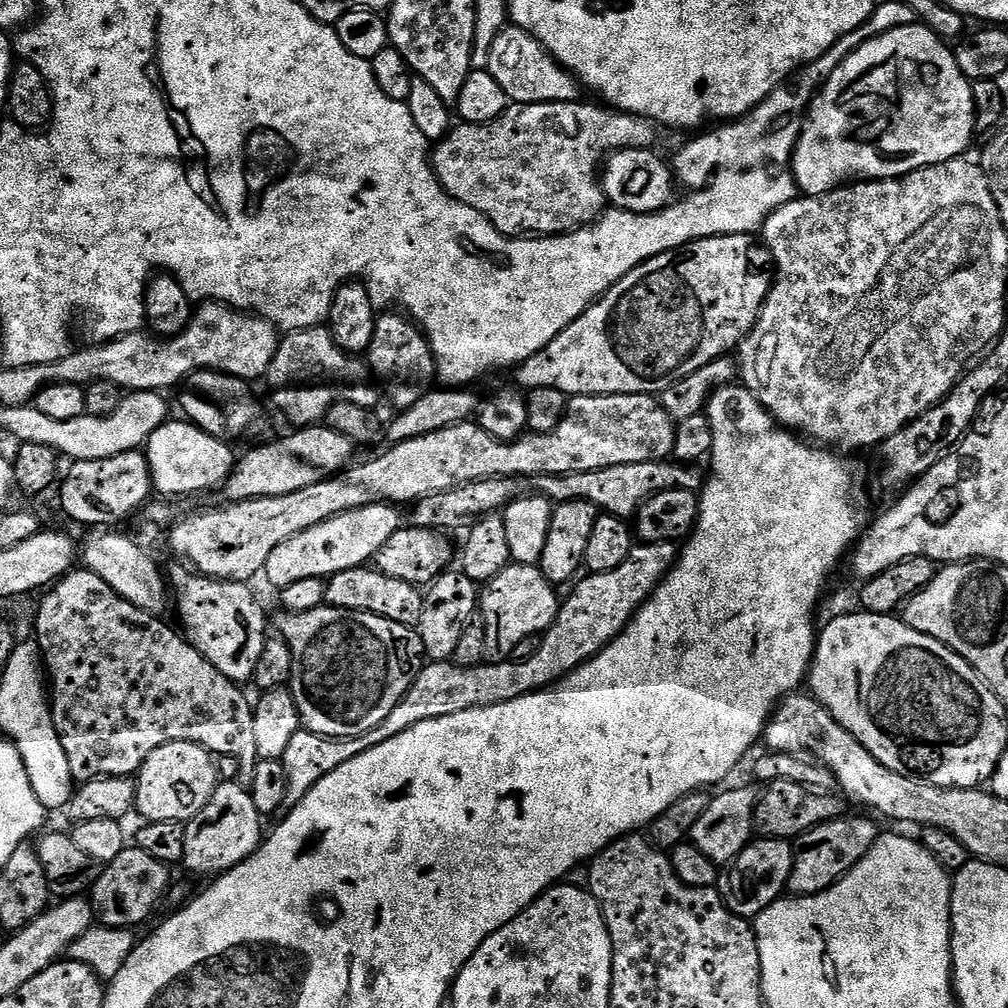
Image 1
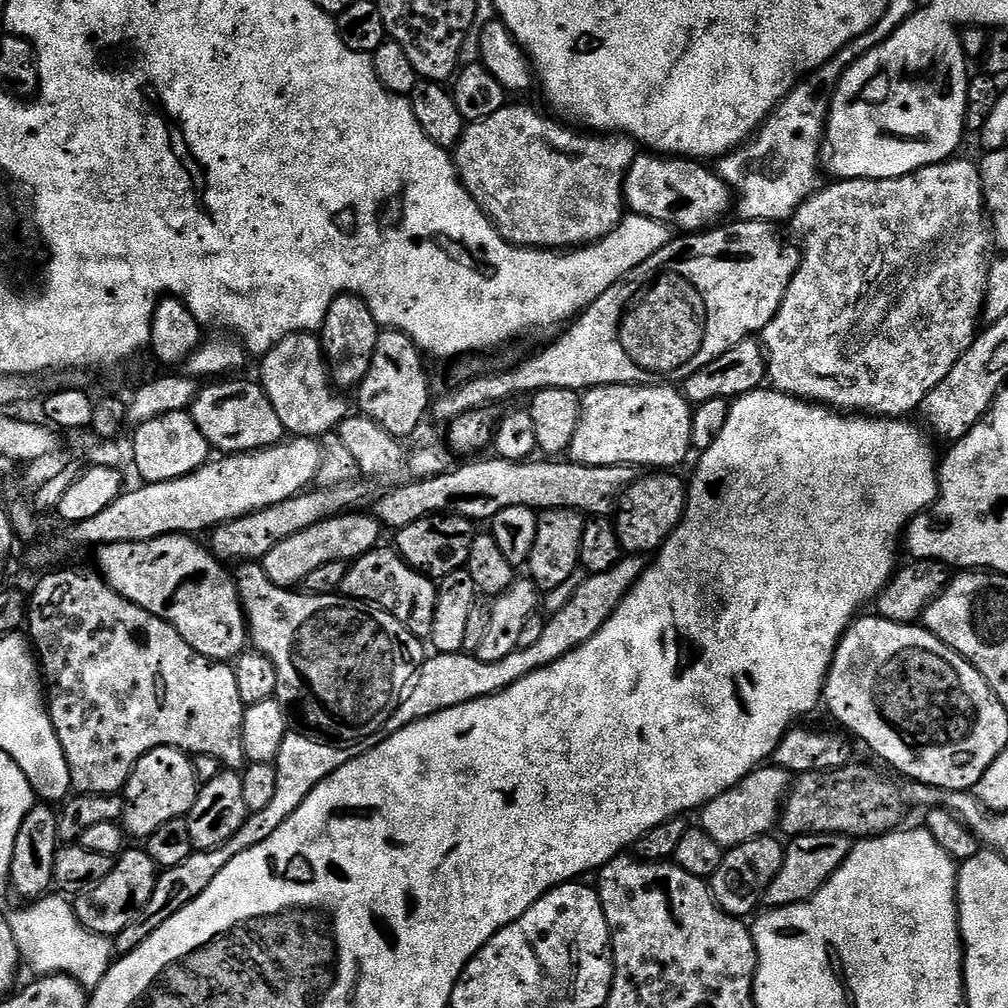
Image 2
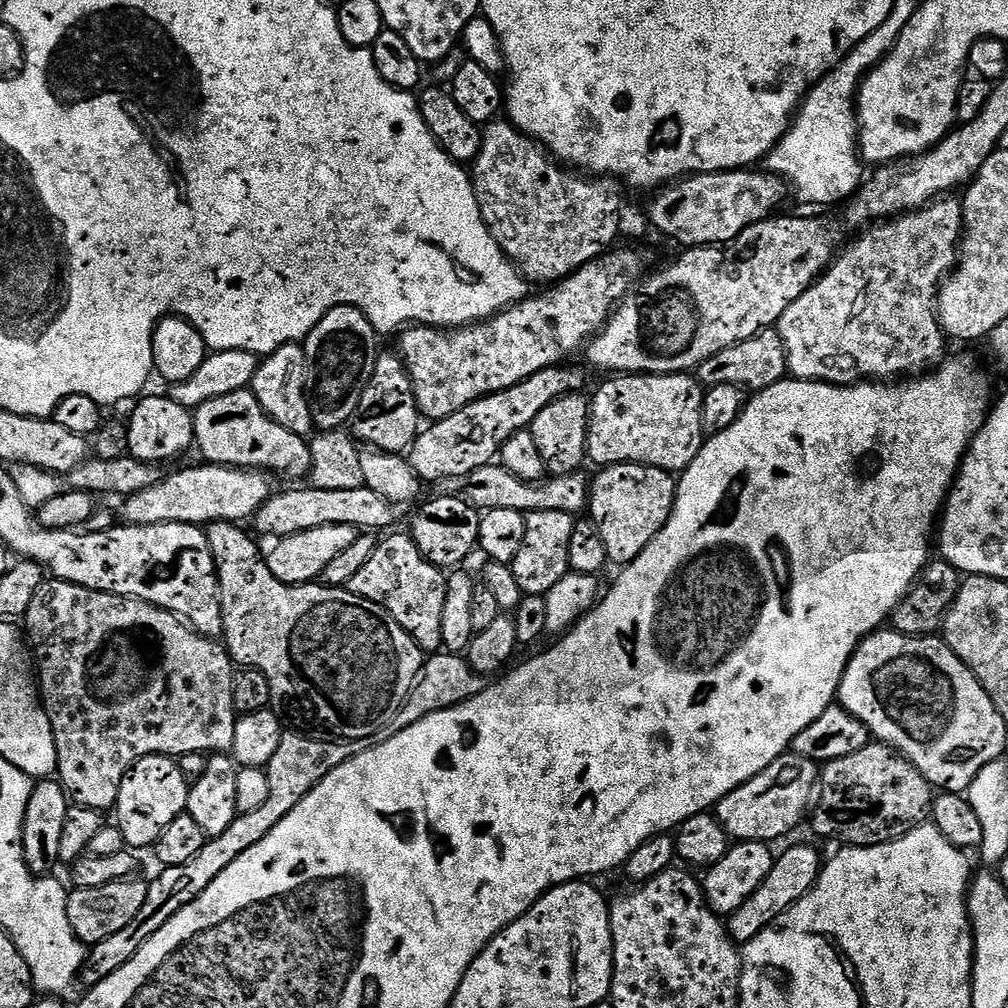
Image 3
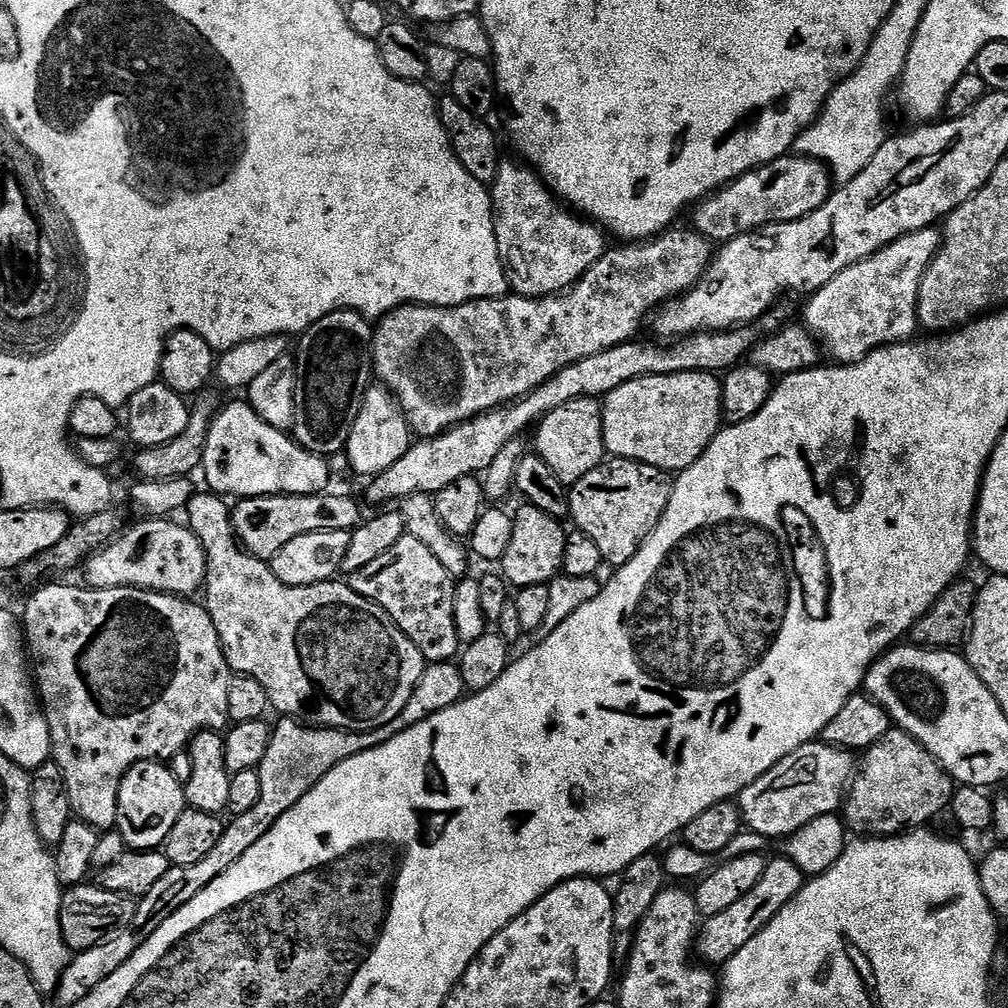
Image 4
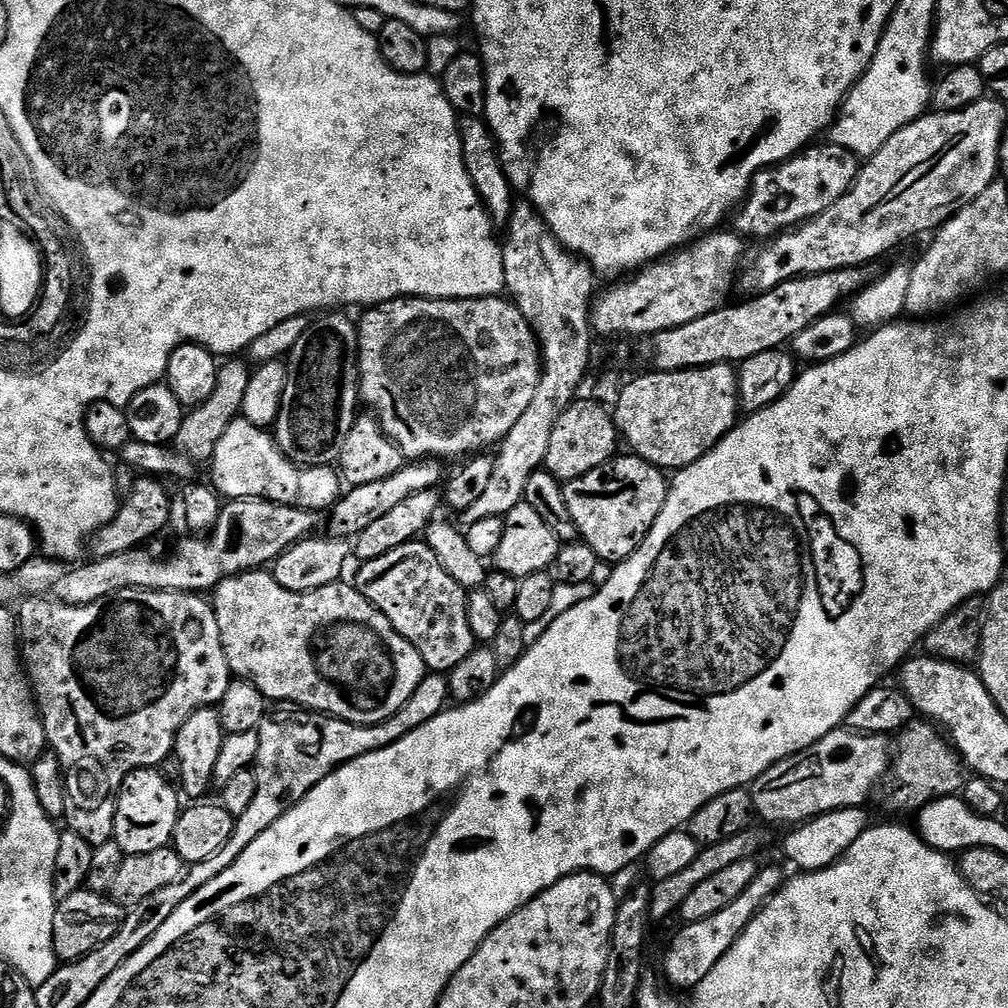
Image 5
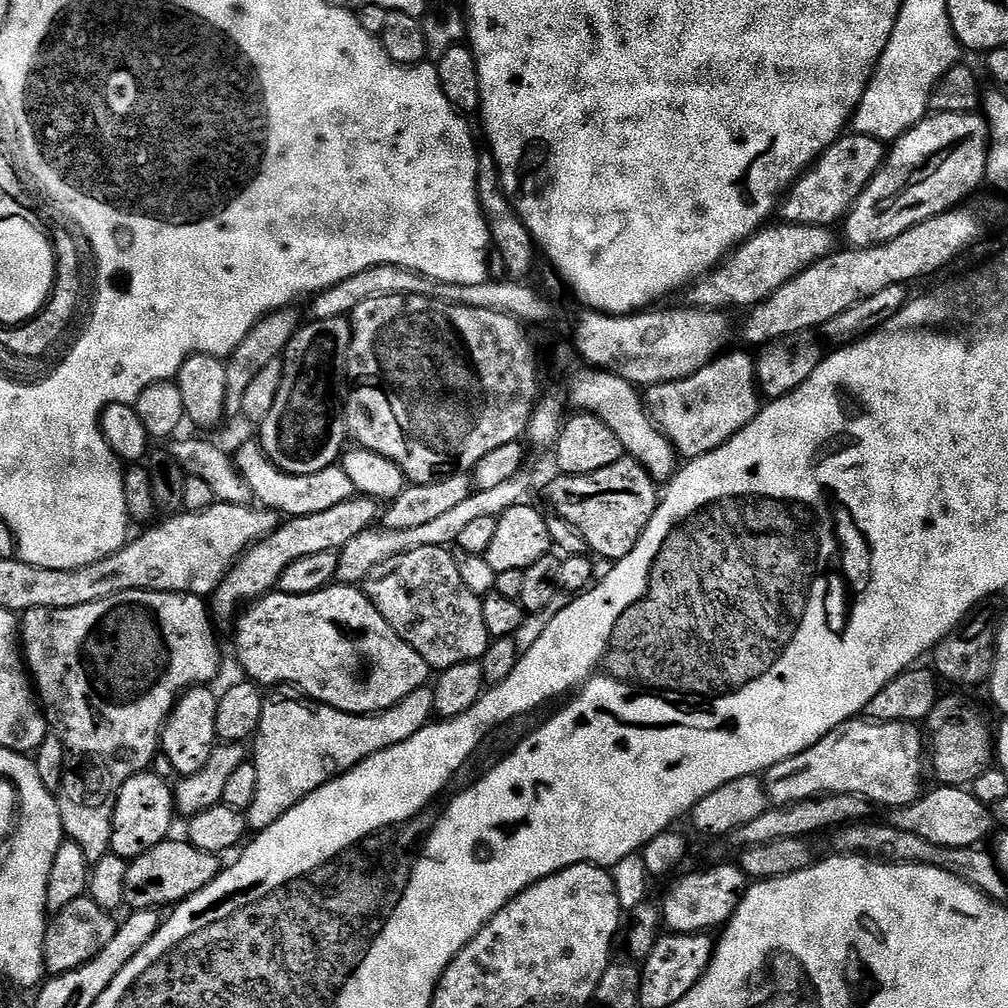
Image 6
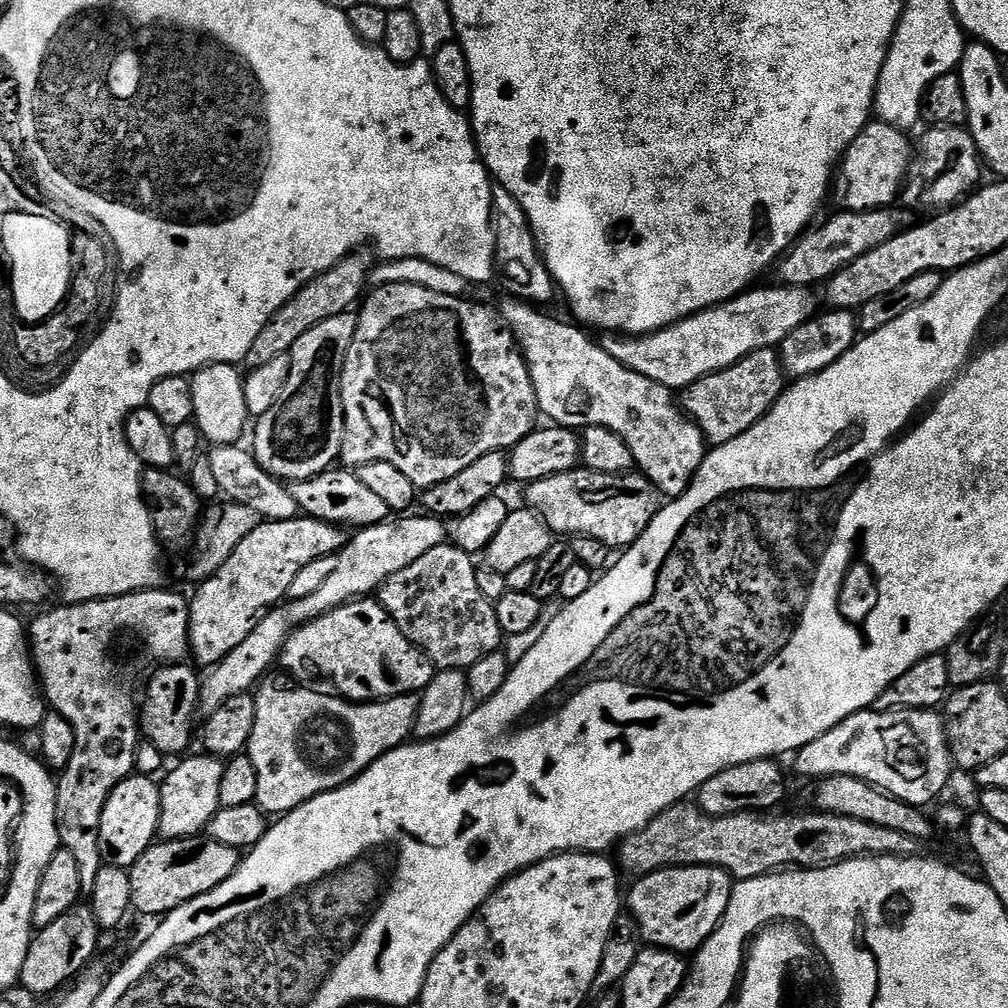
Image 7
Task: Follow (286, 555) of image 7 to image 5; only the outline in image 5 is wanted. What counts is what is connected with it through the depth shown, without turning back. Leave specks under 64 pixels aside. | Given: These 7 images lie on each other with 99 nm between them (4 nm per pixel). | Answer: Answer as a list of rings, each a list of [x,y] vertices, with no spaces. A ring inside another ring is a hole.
[[[418,460],[405,463],[398,474],[390,474],[390,478],[381,478],[379,482],[370,482],[357,488],[349,487],[331,507],[332,517],[329,520],[327,517],[326,520],[326,528],[327,524],[329,528],[327,531],[336,538],[360,536],[366,526],[371,526],[376,519],[382,518],[389,510],[394,510],[394,506],[399,506],[405,498],[410,498],[410,494],[418,494],[431,488],[439,489],[446,480],[444,468],[445,465],[438,460]]]

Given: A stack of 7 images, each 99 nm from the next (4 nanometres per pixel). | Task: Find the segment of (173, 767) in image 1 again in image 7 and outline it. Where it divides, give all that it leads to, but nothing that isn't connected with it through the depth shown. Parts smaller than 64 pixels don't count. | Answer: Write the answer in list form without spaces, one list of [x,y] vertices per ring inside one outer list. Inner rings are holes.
[[[127,776],[106,798],[98,834],[98,846],[104,864],[113,868],[131,868],[147,848],[152,847],[160,831],[160,785],[153,777]]]

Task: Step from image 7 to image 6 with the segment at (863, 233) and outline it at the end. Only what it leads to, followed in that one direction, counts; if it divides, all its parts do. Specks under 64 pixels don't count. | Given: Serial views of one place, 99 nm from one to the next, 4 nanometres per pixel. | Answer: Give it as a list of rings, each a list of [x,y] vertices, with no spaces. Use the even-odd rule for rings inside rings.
[[[780,222],[777,228],[765,226],[749,240],[745,240],[718,268],[691,285],[691,303],[709,310],[728,308],[751,309],[768,300],[782,286],[807,272],[837,251],[836,236],[827,224],[806,226]]]

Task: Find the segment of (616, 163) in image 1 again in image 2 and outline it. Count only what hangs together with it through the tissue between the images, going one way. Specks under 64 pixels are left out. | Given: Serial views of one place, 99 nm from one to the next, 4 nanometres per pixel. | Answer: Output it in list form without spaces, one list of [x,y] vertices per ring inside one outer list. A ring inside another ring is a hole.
[[[640,154],[624,176],[627,209],[647,220],[667,224],[684,234],[703,232],[719,225],[734,208],[734,193],[715,171],[692,158],[669,158],[664,154]]]

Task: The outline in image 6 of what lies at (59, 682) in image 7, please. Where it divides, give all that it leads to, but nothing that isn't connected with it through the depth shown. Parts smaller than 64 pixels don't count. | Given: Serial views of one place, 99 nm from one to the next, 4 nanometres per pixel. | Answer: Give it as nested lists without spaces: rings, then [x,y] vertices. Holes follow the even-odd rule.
[[[130,590],[119,592],[113,596],[102,598],[98,602],[86,602],[86,606],[70,606],[69,608],[31,608],[23,613],[18,635],[22,641],[22,655],[26,667],[34,681],[42,711],[50,725],[51,731],[64,743],[68,762],[64,765],[64,777],[58,789],[60,817],[67,839],[78,842],[79,848],[86,854],[89,865],[94,865],[112,852],[112,827],[114,826],[114,810],[118,802],[118,794],[122,786],[137,772],[151,769],[152,760],[161,751],[160,734],[172,707],[180,698],[180,693],[201,686],[211,685],[212,679],[220,672],[220,648],[216,645],[216,636],[212,633],[210,608],[199,596],[190,596],[187,592],[143,592]]]

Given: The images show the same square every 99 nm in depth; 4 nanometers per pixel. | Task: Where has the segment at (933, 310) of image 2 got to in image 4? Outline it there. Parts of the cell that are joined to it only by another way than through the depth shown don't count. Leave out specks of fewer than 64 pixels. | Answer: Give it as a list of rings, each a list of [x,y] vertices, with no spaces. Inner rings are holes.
[[[939,227],[923,228],[906,234],[885,248],[879,248],[870,258],[842,270],[826,286],[807,297],[808,305],[804,308],[802,323],[813,336],[822,341],[825,353],[833,356],[837,365],[857,364],[869,356],[875,348],[887,348],[889,344],[902,344],[913,339],[918,332],[916,311],[918,310],[918,290],[930,262],[938,254],[942,232]]]

